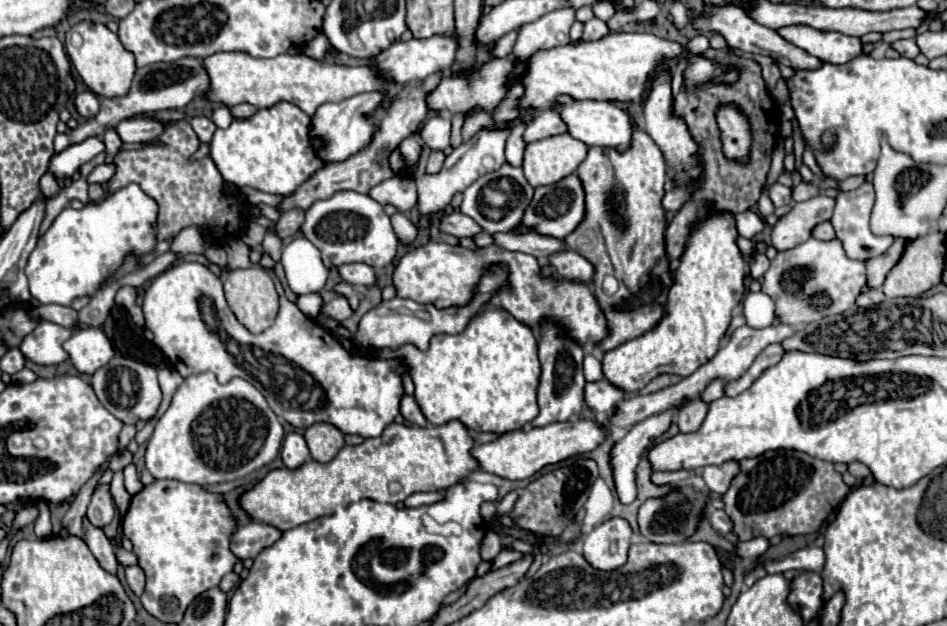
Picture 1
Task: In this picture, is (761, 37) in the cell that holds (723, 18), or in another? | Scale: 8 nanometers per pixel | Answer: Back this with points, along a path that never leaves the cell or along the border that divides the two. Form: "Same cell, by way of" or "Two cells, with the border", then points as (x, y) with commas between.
Same cell, by way of (721, 24)

